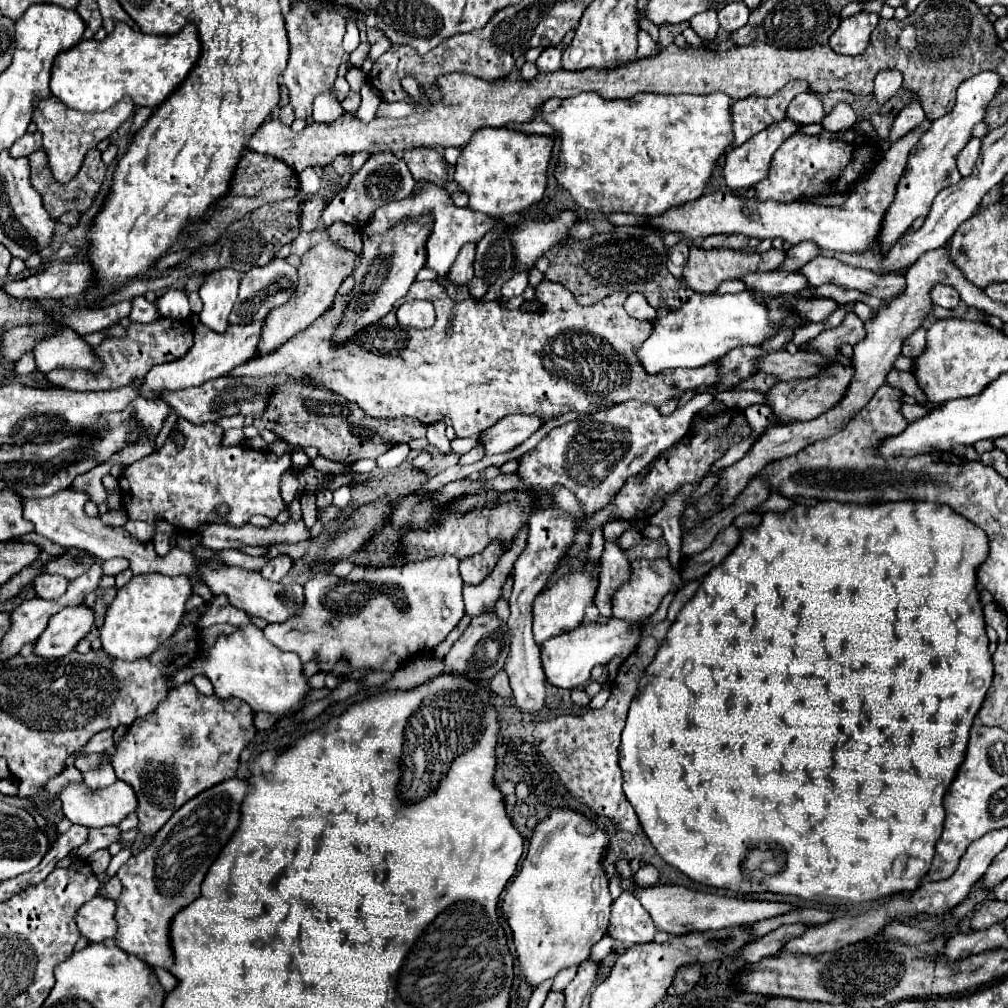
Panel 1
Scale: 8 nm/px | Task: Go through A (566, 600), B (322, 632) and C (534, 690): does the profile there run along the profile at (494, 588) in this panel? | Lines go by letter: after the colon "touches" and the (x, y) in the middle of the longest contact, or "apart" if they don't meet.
A: apart
B: touches (463, 600)
C: touches (521, 551)

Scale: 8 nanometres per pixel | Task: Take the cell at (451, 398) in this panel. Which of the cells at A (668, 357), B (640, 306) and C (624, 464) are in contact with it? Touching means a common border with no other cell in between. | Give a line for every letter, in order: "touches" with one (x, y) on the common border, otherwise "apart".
A: touches (667, 368)
B: touches (633, 316)
C: touches (622, 402)

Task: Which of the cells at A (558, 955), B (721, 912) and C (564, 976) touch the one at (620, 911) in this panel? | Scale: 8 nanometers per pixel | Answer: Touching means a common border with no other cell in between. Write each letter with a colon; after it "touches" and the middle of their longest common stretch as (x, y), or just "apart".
A: touches (609, 916)
B: touches (643, 907)
C: apart

